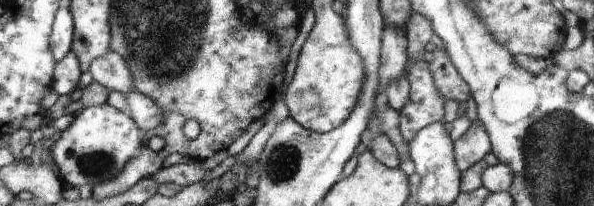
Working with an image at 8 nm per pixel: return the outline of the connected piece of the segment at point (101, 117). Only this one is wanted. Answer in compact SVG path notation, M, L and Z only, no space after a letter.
M110 104L84 107L75 121L54 145L51 157L59 178L66 186L95 186L114 179L124 168L140 155L143 146L141 131L128 115Z

